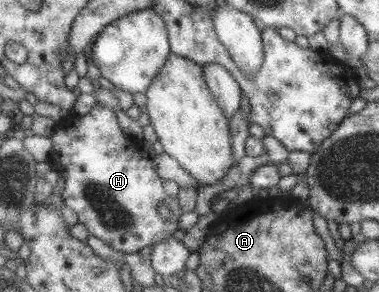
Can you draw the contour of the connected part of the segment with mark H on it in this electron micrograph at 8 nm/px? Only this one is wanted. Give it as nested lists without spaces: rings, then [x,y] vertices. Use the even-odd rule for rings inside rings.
[[[99,103],[87,114],[79,117],[77,114],[74,119],[64,121],[64,125],[60,123],[51,138],[54,142],[51,159],[56,163],[57,170],[65,181],[63,189],[65,205],[78,215],[79,223],[83,224],[94,237],[126,254],[143,253],[180,231],[183,209],[179,197],[168,196],[157,163],[144,157],[140,141],[122,129],[116,110]],[[162,202],[167,203],[172,210],[172,217],[168,221],[158,211],[158,206]]]

